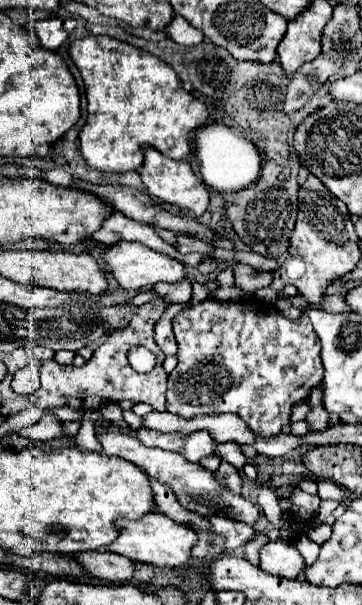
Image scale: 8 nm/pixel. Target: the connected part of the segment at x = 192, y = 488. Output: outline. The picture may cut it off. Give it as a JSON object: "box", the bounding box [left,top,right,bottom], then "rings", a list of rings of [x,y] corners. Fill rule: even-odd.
{"box":[96,431,258,525],"rings":[[[98,431],[96,437],[102,443],[106,455],[126,459],[126,461],[134,463],[136,467],[140,467],[146,475],[150,475],[150,477],[154,477],[162,483],[168,483],[174,489],[174,493],[176,493],[176,497],[178,497],[178,501],[184,509],[200,513],[204,517],[212,517],[212,515],[230,517],[230,519],[244,521],[248,525],[254,525],[254,521],[258,519],[258,507],[256,505],[252,505],[248,499],[244,499],[240,495],[230,493],[228,489],[224,489],[218,483],[218,479],[214,477],[214,473],[200,467],[198,463],[190,463],[182,455],[172,453],[172,451],[164,451],[164,449],[158,449],[158,447],[144,447],[134,435],[126,435],[126,433],[120,433],[120,431]]]}

